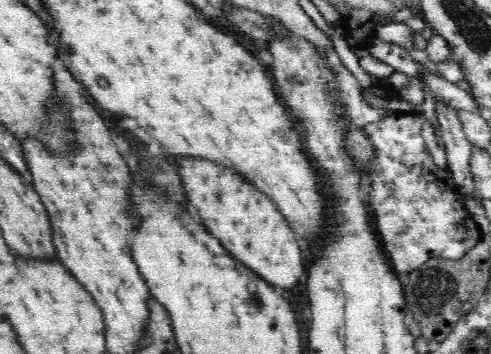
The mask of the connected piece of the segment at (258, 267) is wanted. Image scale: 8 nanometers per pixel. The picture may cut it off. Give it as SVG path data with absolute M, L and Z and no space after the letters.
M182 160L180 164L180 173L184 174L186 180L184 184L188 190L188 198L192 200L196 214L202 218L208 234L216 238L234 260L254 272L268 286L282 290L298 288L300 278L306 272L302 254L298 252L294 232L288 230L276 208L268 200L264 200L264 196L256 192L256 188L252 188L246 180L240 180L240 176L236 176L234 172L202 160Z

